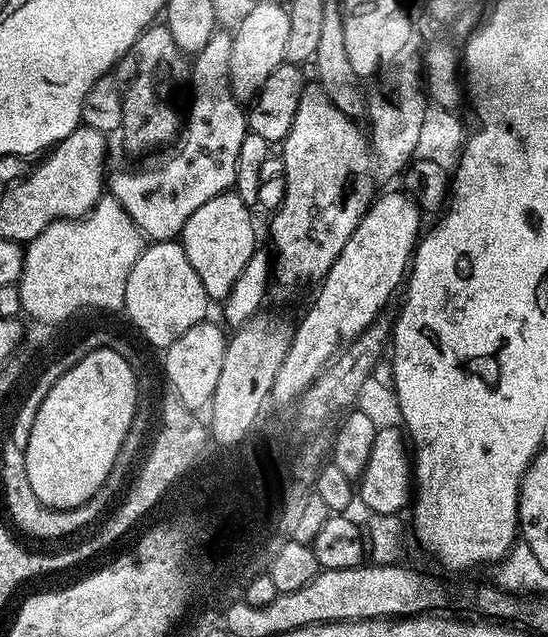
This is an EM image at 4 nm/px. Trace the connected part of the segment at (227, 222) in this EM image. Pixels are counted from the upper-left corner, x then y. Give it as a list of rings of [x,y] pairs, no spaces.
[[[229,192],[214,196],[214,200],[206,200],[206,204],[202,204],[202,208],[198,208],[198,212],[186,220],[182,245],[209,299],[224,299],[230,288],[234,288],[234,280],[238,280],[242,268],[246,268],[246,260],[250,260],[250,256],[257,251],[256,226],[252,223],[252,213],[235,192]]]

